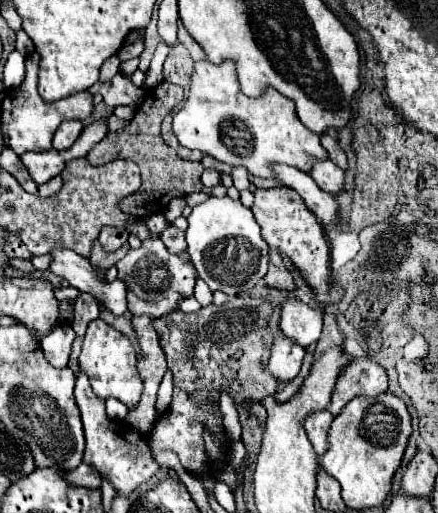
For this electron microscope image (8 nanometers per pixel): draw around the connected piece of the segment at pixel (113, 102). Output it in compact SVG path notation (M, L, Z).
M120 73L108 83L94 83L88 91L92 95L100 93L108 107L118 107L118 105L138 107L142 103L142 97L144 97L144 91L138 89L128 77L124 77Z

